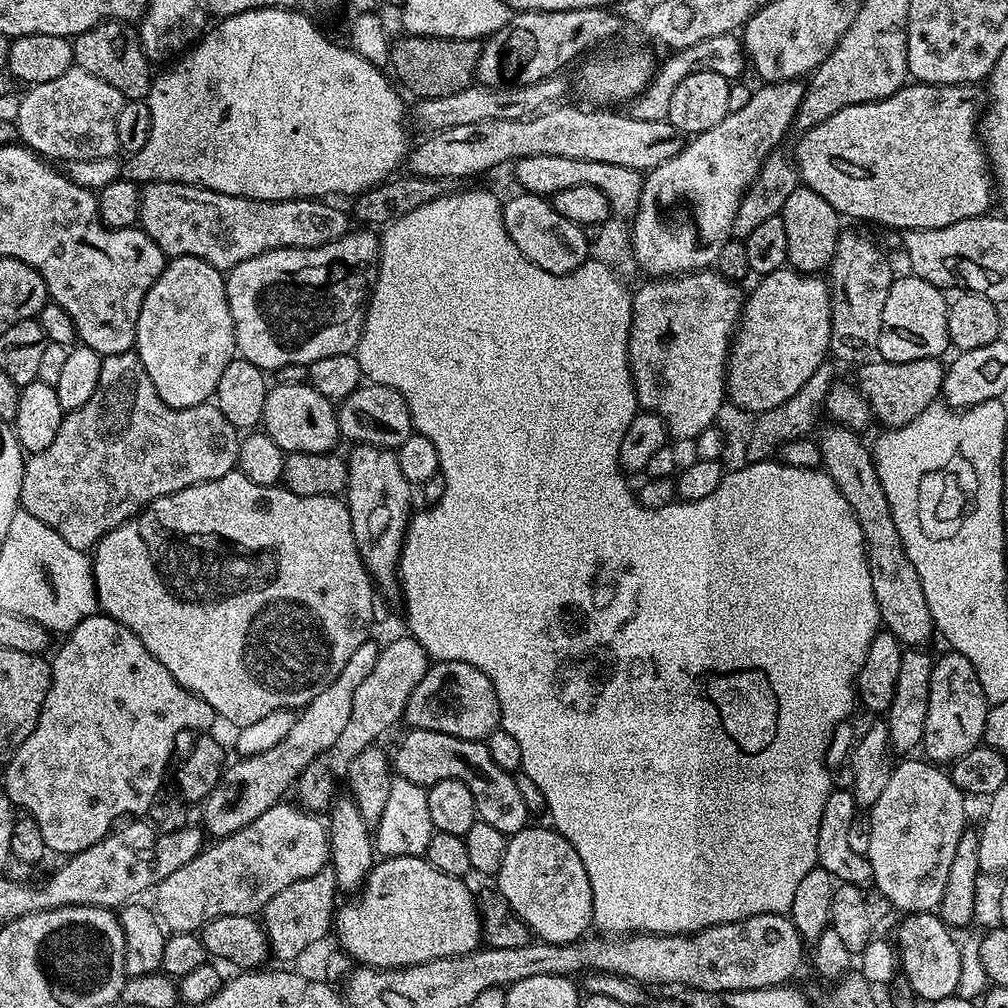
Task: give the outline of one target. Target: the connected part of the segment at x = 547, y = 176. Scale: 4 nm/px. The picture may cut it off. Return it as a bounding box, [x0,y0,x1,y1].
[515,154,644,218]

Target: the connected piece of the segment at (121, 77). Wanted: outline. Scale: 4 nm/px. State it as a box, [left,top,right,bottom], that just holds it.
[71,20,153,100]

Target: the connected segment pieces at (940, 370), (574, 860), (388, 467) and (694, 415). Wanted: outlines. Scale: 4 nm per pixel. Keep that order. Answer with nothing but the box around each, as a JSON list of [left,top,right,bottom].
[[854,356,945,429],[494,826,593,944],[346,444,414,596],[628,270,745,441]]

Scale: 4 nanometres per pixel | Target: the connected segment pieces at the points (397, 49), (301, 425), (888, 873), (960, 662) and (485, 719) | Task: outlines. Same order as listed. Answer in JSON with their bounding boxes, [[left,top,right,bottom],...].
[[389,34,482,100],[262,382,342,454],[866,758,966,913],[922,650,990,766],[403,660,500,742]]

